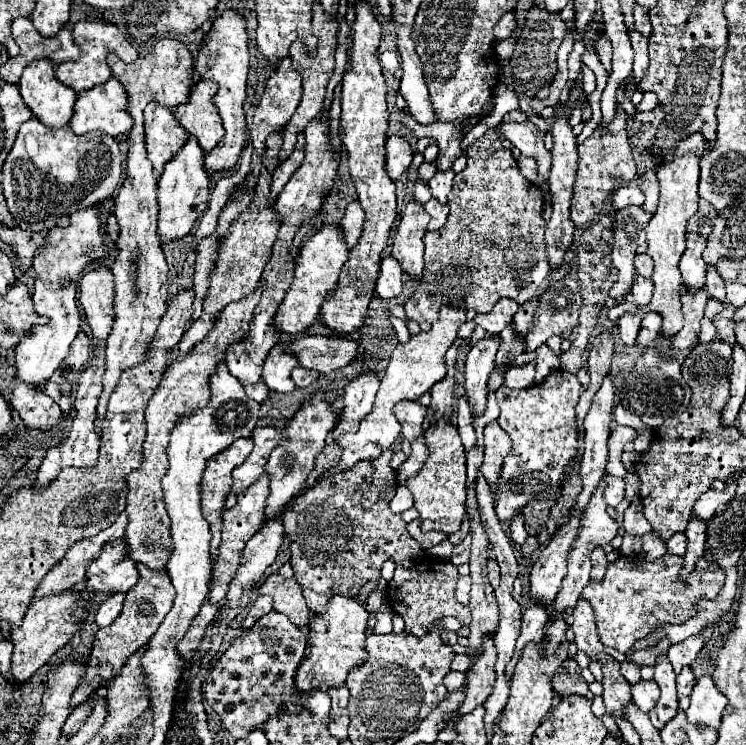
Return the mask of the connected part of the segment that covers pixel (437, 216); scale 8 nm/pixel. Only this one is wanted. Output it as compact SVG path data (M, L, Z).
M430 199L426 205L424 205L426 213L432 217L430 223L428 223L428 231L434 231L434 229L440 229L444 223L446 223L446 217L448 217L448 205L440 205L436 199Z

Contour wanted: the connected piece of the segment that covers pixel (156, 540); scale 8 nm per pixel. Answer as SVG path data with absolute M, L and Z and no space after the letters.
M256 289L254 293L250 293L248 297L244 297L242 301L230 303L220 317L216 319L212 331L192 349L192 353L188 357L184 357L182 361L176 361L170 365L170 369L164 373L160 387L156 389L156 393L152 395L152 399L146 405L144 411L144 419L148 425L146 431L146 441L142 447L142 465L132 471L124 483L128 487L128 495L126 495L126 515L128 515L128 525L124 529L124 539L126 539L126 553L132 561L138 563L146 563L152 569L160 569L166 565L168 561L168 553L170 553L170 519L168 513L164 509L164 501L162 501L162 475L168 469L168 459L166 459L166 443L168 443L168 433L174 427L174 423L178 421L178 417L182 413L188 413L190 409L196 407L204 407L210 399L210 387L208 387L208 379L214 373L216 365L224 359L224 351L232 341L238 341L246 335L248 331L248 323L252 321L252 311L260 301L260 291Z

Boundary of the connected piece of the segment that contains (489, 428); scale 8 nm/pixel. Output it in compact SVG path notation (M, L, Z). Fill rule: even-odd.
M492 421L484 427L484 463L482 463L480 471L484 473L492 491L498 481L502 461L510 453L510 447L512 447L510 435L506 431L502 431L502 427L496 421Z

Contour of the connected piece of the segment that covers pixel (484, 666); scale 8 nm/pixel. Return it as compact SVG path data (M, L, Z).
M486 635L482 639L482 649L476 655L474 665L468 669L466 701L460 707L462 715L474 711L492 693L492 687L494 687L494 681L496 681L496 673L494 673L496 657L498 657L498 649L494 645L494 635Z

